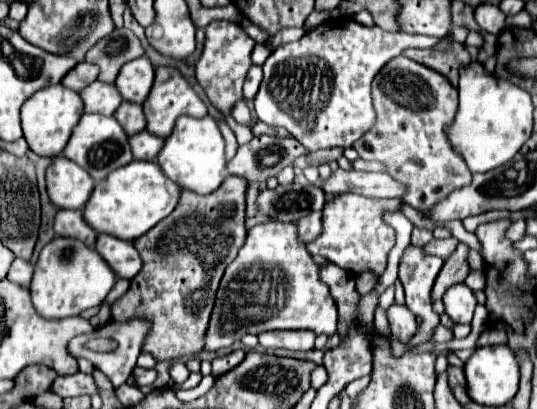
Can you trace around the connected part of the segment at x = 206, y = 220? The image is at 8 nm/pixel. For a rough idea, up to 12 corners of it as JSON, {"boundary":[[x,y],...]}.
{"boundary":[[244,177],[134,241],[110,311],[144,317],[156,361],[204,349],[218,283],[246,241]]}

